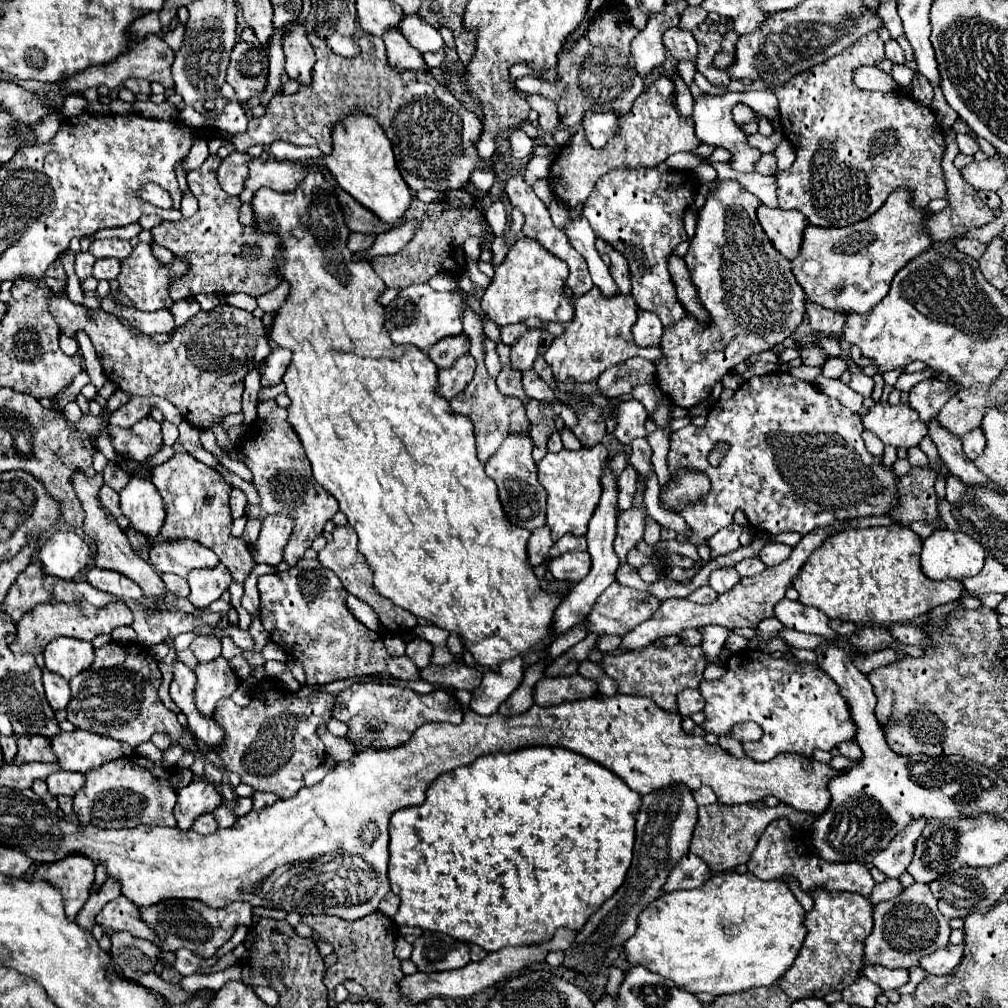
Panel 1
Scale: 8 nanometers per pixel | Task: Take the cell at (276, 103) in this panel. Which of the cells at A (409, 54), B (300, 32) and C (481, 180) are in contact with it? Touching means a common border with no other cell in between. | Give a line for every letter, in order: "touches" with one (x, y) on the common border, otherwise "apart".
A: touches (392, 65)
B: touches (315, 60)
C: touches (476, 171)

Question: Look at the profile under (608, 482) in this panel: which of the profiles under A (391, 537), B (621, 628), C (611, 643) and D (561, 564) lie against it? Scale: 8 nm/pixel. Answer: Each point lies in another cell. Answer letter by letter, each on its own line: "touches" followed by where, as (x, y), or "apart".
A: touches (553, 616)
B: touches (598, 597)
C: apart
D: touches (590, 567)

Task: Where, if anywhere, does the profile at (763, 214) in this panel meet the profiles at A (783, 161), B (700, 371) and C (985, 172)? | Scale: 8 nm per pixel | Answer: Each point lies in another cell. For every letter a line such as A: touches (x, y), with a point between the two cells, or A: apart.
A: apart
B: touches (768, 237)
C: apart

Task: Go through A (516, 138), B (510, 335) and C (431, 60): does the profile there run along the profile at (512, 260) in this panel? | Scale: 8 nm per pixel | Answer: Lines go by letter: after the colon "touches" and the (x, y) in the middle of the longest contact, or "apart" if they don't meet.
A: apart
B: touches (512, 324)
C: apart

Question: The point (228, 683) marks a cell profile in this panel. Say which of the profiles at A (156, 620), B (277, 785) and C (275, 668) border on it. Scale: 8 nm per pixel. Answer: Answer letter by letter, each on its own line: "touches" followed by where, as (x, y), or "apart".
A: apart
B: touches (216, 704)
C: apart

